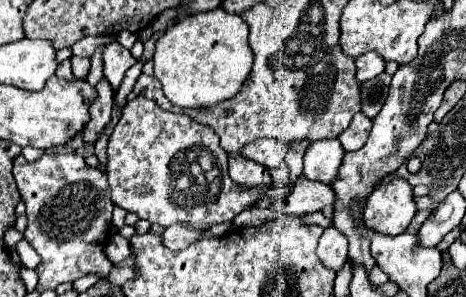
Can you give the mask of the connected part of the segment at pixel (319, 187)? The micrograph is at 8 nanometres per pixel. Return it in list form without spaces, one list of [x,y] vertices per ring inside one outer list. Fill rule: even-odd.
[[[301,174],[293,186],[283,214],[299,216],[307,212],[317,212],[329,204],[335,204],[335,192],[331,190],[331,186],[323,182],[311,182]]]

